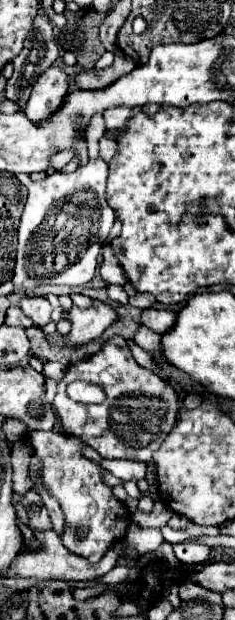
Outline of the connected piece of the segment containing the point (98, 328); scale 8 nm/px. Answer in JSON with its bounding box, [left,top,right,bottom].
[49,301,119,345]

